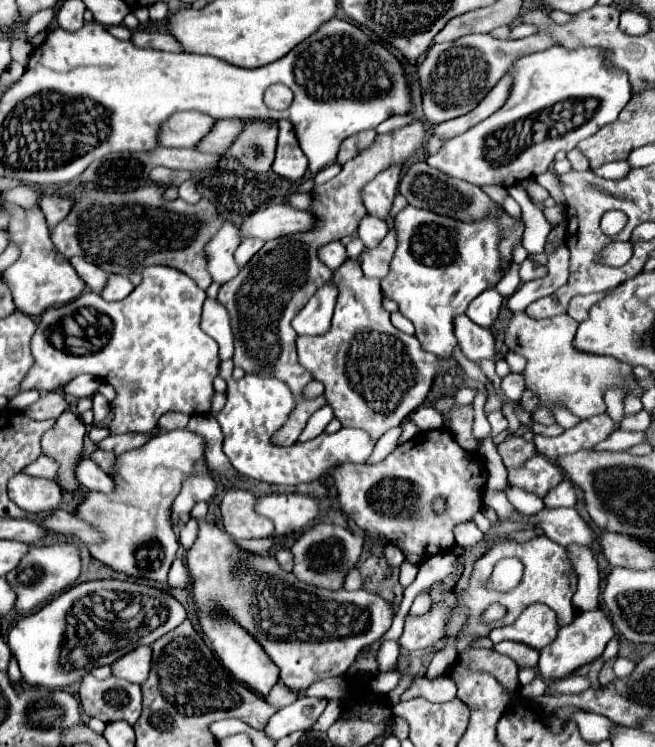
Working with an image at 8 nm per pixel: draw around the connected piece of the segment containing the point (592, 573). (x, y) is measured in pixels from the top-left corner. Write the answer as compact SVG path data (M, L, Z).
M568 547L568 551L578 575L578 591L574 595L576 609L590 611L600 607L600 577L594 555L584 547Z

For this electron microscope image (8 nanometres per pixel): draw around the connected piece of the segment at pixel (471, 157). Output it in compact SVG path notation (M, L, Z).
M550 47L546 51L538 51L518 59L518 63L514 63L514 67L510 69L510 73L514 75L514 83L512 95L506 105L476 127L446 141L446 145L436 155L430 155L426 163L450 177L468 181L472 185L512 187L514 183L520 183L524 179L538 177L550 167L558 151L572 151L578 141L612 123L630 101L632 87L628 75L624 69L610 65L608 55L610 53L600 47Z

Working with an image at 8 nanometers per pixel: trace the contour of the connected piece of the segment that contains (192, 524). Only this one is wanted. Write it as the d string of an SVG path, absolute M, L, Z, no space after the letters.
M190 519L190 521L184 525L184 529L180 531L180 543L182 543L182 547L184 547L184 549L190 549L196 537L198 537L198 521L196 521L196 519Z

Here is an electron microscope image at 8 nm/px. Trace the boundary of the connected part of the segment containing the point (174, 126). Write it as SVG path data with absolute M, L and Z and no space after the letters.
M200 111L174 113L160 131L160 145L164 147L196 147L208 131L214 127L216 119Z

